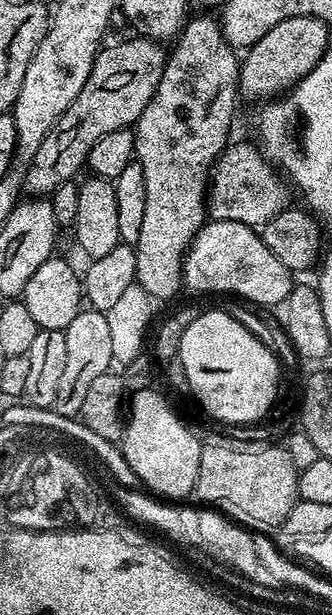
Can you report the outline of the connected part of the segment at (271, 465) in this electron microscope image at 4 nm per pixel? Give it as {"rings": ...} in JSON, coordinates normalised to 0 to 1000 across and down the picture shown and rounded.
{"rings":[[[651,712],[642,719],[617,717],[602,728],[602,746],[596,748],[596,780],[590,782],[590,793],[584,798],[587,808],[602,808],[599,815],[611,818],[617,824],[636,824],[645,829],[660,831],[687,844],[696,844],[708,850],[720,850],[732,857],[744,857],[750,862],[819,865],[819,860],[852,857],[861,839],[873,839],[873,833],[892,824],[898,815],[898,805],[904,800],[904,772],[886,754],[886,748],[873,748],[864,730],[852,724],[816,725],[807,719],[744,719],[735,712]]]}

